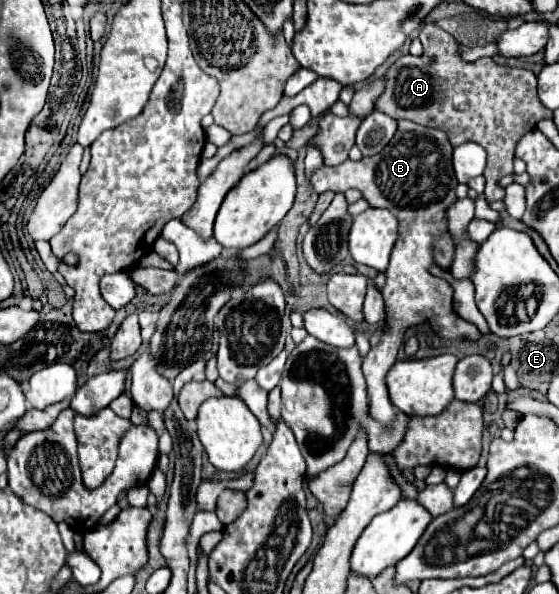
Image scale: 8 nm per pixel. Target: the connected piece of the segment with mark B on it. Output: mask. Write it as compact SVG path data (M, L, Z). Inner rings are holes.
M398 120L398 130L396 130L394 138L388 142L388 146L380 154L374 154L370 158L362 158L362 160L356 160L356 162L348 158L348 160L344 160L338 166L318 168L312 174L310 182L312 182L312 186L314 186L314 190L318 194L326 192L326 190L346 192L348 188L356 188L356 190L362 192L362 196L368 200L370 206L374 206L374 208L388 208L390 212L394 212L394 216L400 222L400 228L398 228L400 234L398 234L396 246L392 250L390 266L386 270L386 284L382 288L382 294L384 294L384 300L386 300L386 314L388 314L386 322L388 322L388 330L386 330L382 342L376 348L372 348L370 354L362 362L364 378L366 378L366 384L368 384L370 416L376 422L380 422L384 426L390 426L396 420L396 408L392 406L390 396L388 396L386 374L390 372L390 368L396 362L396 354L400 350L402 336L404 336L406 328L410 328L414 324L420 324L424 320L430 320L432 330L438 332L444 338L460 338L460 336L464 336L464 338L470 338L470 340L478 340L478 336L480 336L478 328L472 322L466 322L464 318L460 318L452 310L452 292L454 290L452 290L450 282L446 278L436 278L434 274L430 274L430 268L436 266L436 260L434 260L434 242L448 232L448 216L446 216L446 212L458 200L456 198L458 180L456 180L454 168L452 168L452 144L450 144L448 136L442 130L426 128L426 126L414 124L410 120Z

